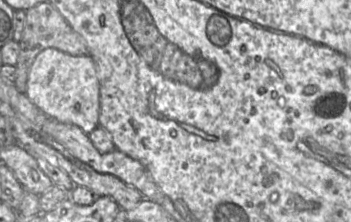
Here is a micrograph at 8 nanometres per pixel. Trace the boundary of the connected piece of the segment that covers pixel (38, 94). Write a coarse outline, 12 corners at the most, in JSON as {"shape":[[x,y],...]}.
{"shape":[[52,47],[25,94],[47,117],[86,134],[99,126],[90,55]]}

